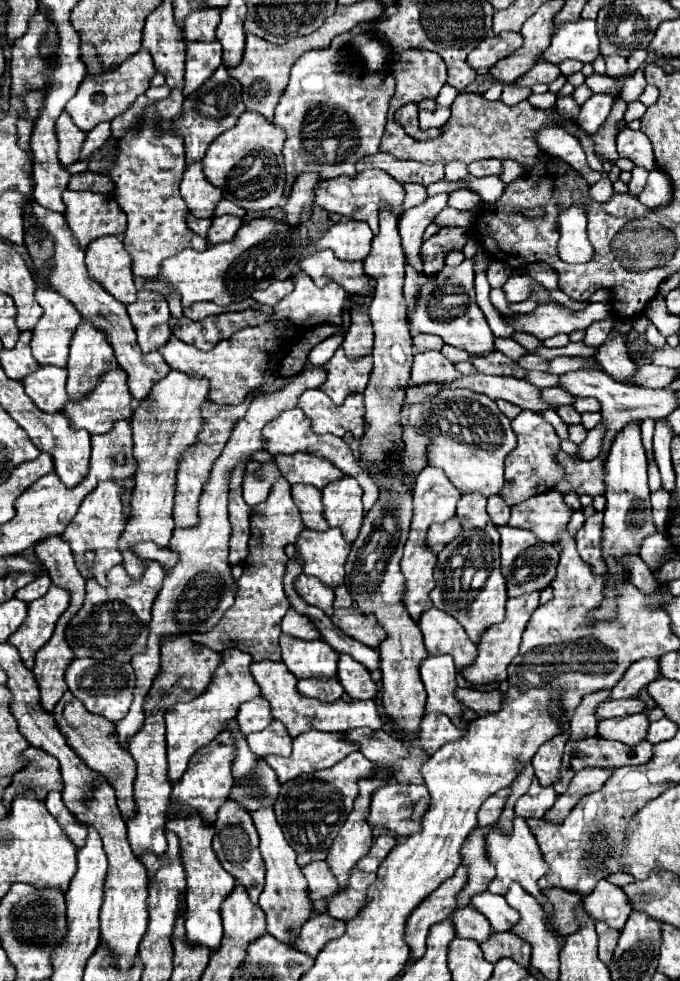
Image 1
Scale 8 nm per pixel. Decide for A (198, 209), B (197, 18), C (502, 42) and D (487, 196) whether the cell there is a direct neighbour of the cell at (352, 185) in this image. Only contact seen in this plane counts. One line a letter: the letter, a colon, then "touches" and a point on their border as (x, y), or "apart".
A: apart
B: apart
C: apart
D: apart

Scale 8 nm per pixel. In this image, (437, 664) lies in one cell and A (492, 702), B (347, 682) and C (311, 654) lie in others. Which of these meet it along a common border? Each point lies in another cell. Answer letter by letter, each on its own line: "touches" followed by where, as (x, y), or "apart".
A: touches (457, 698)
B: apart
C: apart

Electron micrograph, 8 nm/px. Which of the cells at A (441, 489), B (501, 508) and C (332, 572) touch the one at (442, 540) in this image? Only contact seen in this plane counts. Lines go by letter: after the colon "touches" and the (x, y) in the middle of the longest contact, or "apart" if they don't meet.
A: touches (441, 521)
B: apart
C: apart

